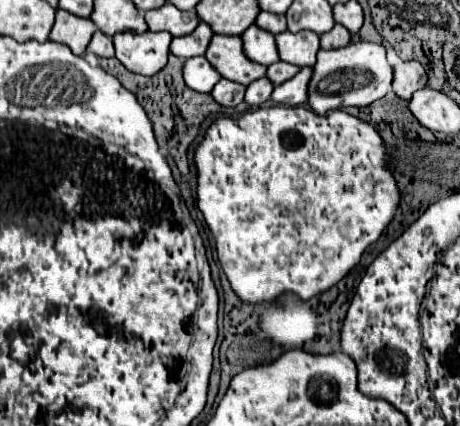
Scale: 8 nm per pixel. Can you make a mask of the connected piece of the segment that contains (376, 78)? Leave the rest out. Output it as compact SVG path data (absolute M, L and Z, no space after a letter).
M354 41L342 49L330 49L330 51L320 49L318 61L314 65L314 75L308 85L308 101L318 115L348 105L366 107L372 101L382 99L392 89L392 79L394 79L394 69L386 59L386 49L382 43Z

